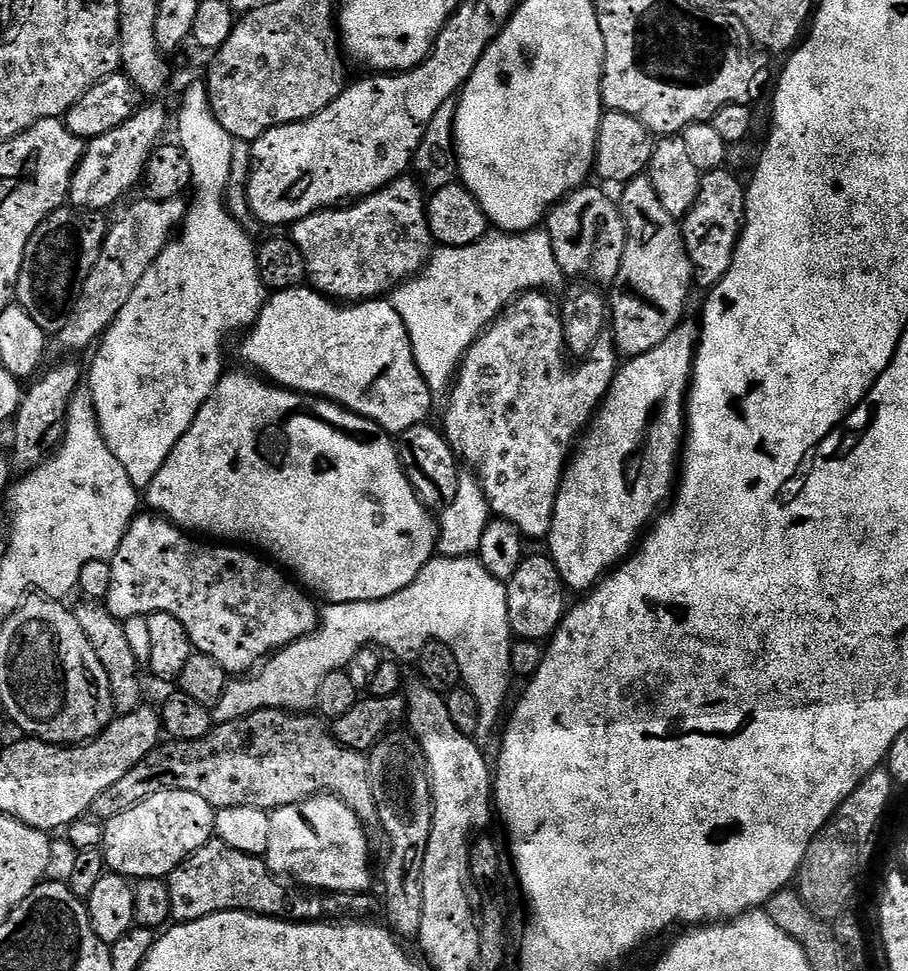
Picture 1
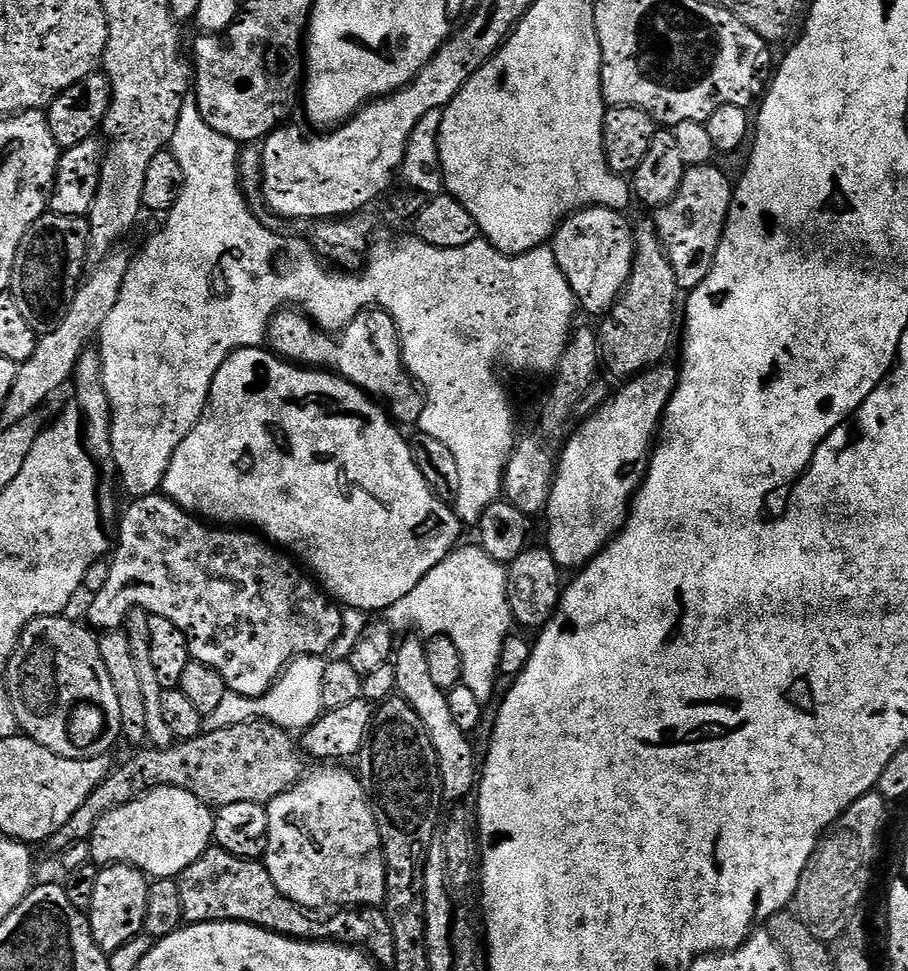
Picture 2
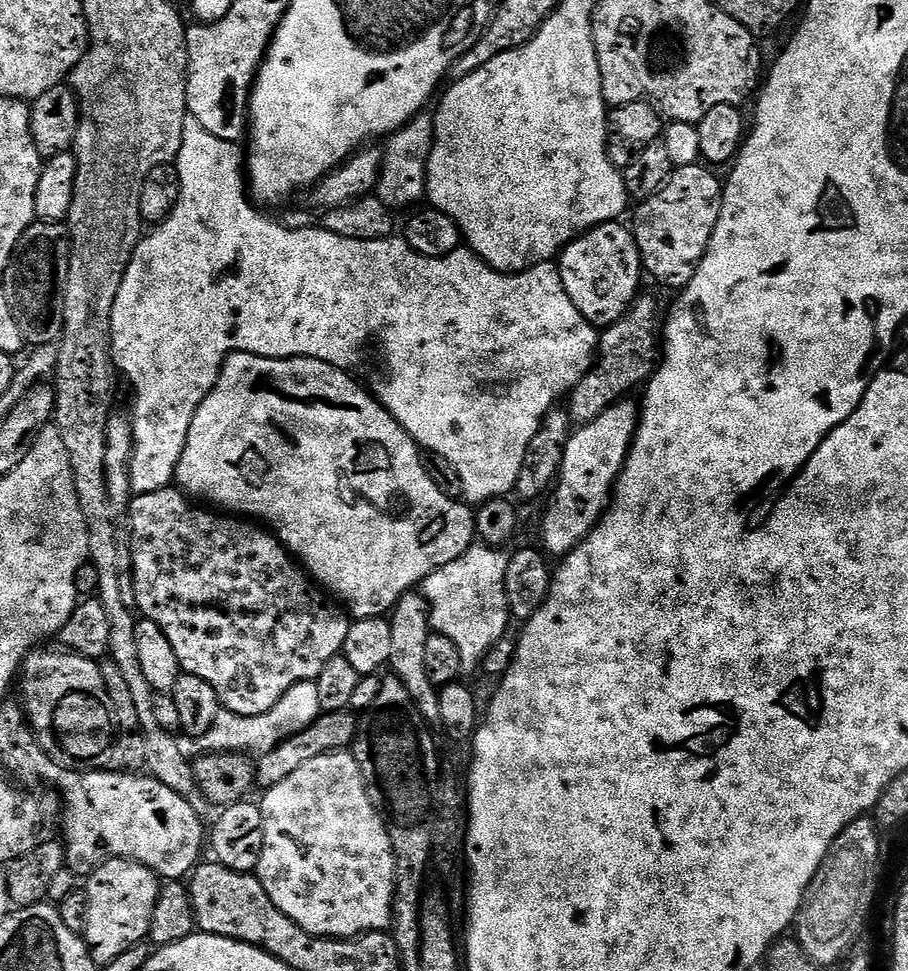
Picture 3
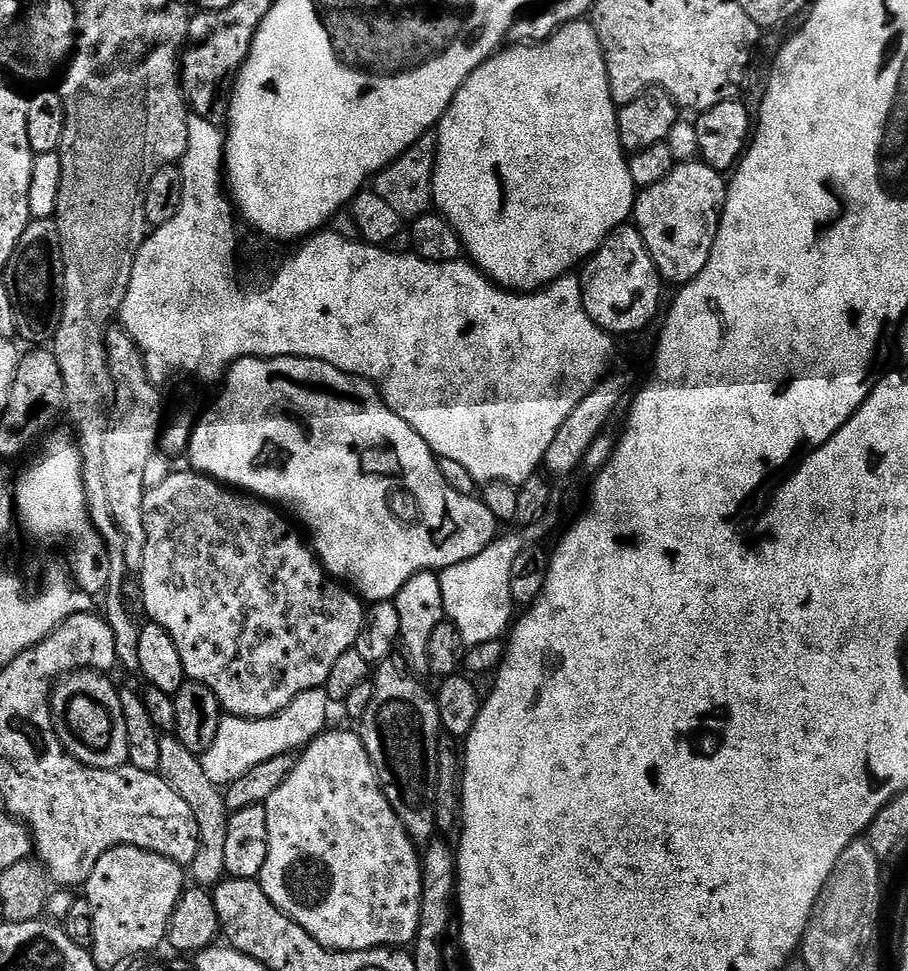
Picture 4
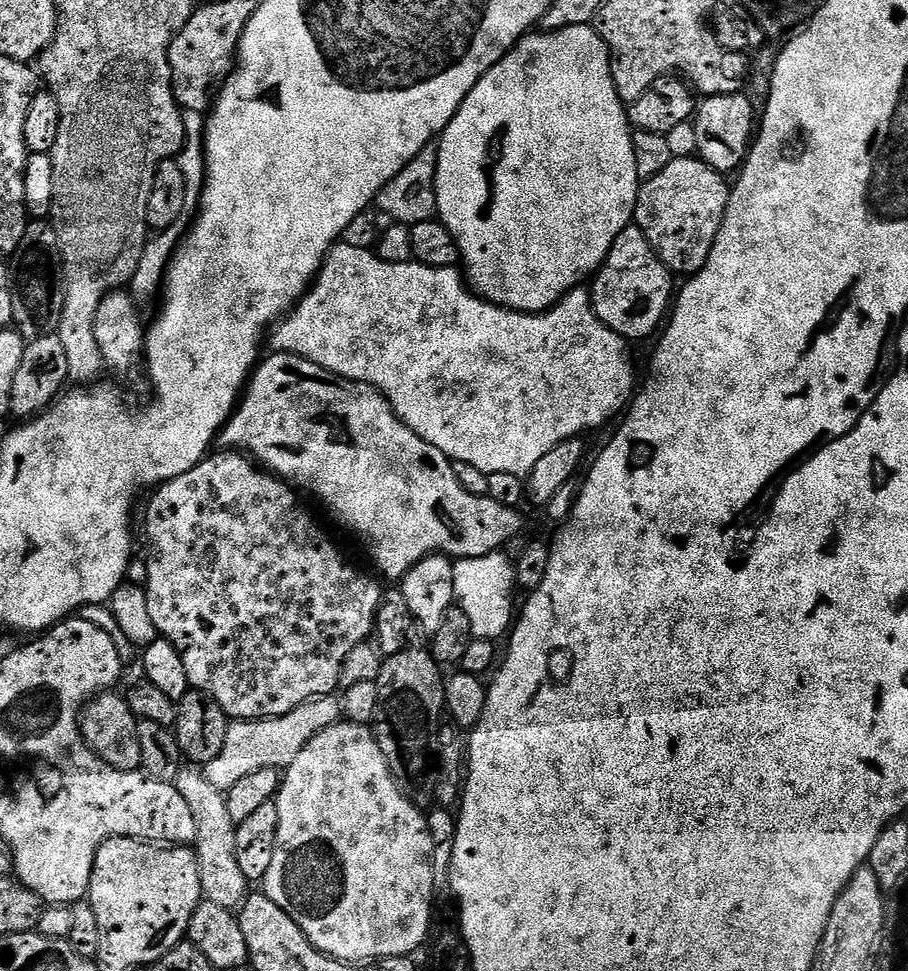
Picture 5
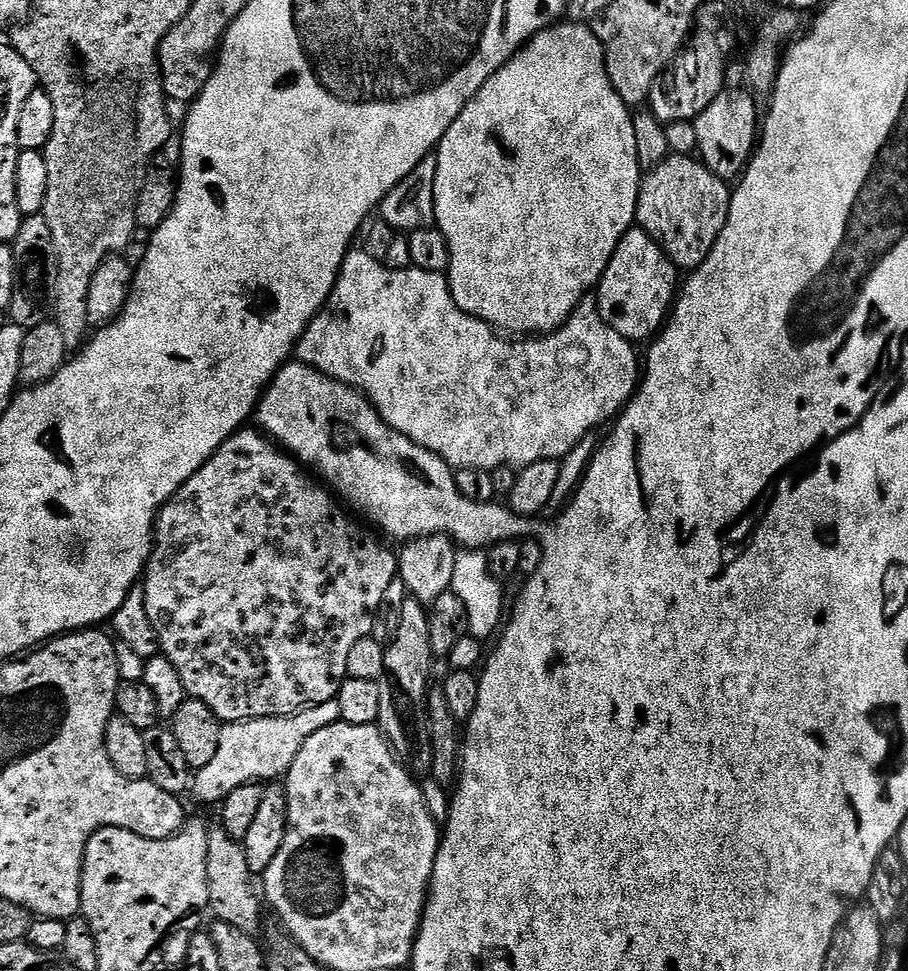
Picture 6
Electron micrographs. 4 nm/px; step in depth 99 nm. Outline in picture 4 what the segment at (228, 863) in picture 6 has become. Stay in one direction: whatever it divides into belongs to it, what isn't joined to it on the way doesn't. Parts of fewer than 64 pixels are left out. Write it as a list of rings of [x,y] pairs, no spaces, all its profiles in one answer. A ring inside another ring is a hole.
[[[164,734],[160,737],[160,771],[162,777],[171,788],[178,793],[194,810],[194,818],[198,822],[200,845],[198,854],[194,854],[194,862],[190,865],[190,876],[197,885],[209,890],[216,887],[226,876],[226,826],[230,815],[224,793],[210,778],[206,778],[206,770],[202,770],[200,757],[194,755],[175,735]]]

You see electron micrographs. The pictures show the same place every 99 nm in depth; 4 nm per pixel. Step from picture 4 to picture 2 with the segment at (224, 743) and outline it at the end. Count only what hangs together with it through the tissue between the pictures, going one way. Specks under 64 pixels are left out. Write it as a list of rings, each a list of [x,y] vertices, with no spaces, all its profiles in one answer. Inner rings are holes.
[[[300,656],[293,660],[272,689],[264,696],[246,698],[237,692],[228,692],[220,705],[204,718],[204,732],[226,730],[230,726],[245,724],[251,720],[265,720],[285,730],[306,730],[322,715],[320,691],[325,661],[319,656]]]

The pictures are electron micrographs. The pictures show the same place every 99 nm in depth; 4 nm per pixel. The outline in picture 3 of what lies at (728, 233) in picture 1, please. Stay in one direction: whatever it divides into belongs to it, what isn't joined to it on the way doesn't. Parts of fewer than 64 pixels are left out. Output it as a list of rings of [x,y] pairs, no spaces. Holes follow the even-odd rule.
[[[700,162],[677,167],[664,187],[648,199],[639,201],[640,209],[636,212],[634,231],[636,241],[640,243],[640,255],[645,258],[652,255],[656,259],[647,261],[647,271],[651,275],[653,272],[668,288],[680,290],[692,281],[694,274],[704,261],[704,255],[708,252],[710,242],[714,238],[714,230],[718,226],[718,218],[722,214],[722,206],[724,205],[724,184],[711,171],[715,172],[711,167]]]

